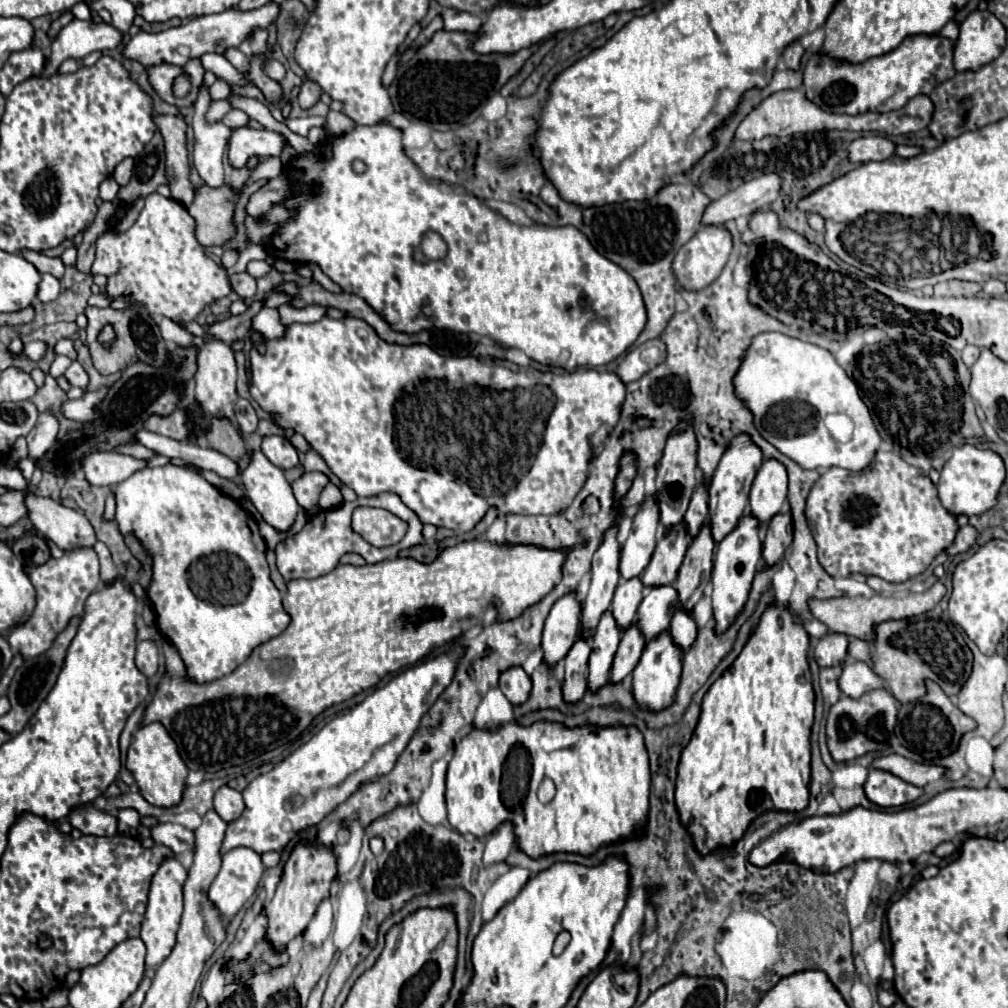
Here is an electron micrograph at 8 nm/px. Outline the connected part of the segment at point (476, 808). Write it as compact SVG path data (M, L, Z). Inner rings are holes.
M510 723L510 725L504 725L496 731L470 731L458 745L456 745L456 751L454 751L454 757L448 765L448 777L446 777L446 809L448 809L448 821L450 825L466 835L466 833L472 833L474 837L486 837L490 833L494 833L504 821L510 821L514 825L514 835L516 835L516 843L518 843L518 849L522 853L526 853L528 857L532 859L540 859L540 857L546 857L546 855L552 855L552 853L578 853L578 855L594 855L600 847L604 845L610 845L610 843L616 843L616 841L622 841L622 839L632 839L638 835L638 831L644 831L648 827L648 811L650 811L650 803L648 803L648 797L650 797L650 765L648 765L648 753L646 753L646 747L644 747L644 739L642 739L642 733L636 729L636 727L630 727L630 729L592 729L592 727L576 727L576 729L566 729L558 723L534 723L532 727L520 727L516 723ZM548 777L554 781L556 785L556 797L554 801L550 801L548 805L542 805L538 803L538 797L536 797L536 791L538 791L538 785L542 783L542 779Z

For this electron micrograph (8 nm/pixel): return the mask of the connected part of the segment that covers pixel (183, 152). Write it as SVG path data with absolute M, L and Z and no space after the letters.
M156 115L156 125L166 141L166 171L172 199L188 207L194 197L194 185L190 183L186 121L180 115Z

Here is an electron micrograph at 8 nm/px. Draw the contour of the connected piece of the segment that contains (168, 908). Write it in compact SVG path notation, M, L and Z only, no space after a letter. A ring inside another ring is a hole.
M166 857L154 879L152 879L152 887L150 887L150 901L148 901L148 909L142 921L142 941L148 949L146 955L146 967L156 969L172 951L174 943L176 943L176 931L180 925L180 915L182 915L182 885L188 877L188 871L184 869L184 865L176 859L176 857Z

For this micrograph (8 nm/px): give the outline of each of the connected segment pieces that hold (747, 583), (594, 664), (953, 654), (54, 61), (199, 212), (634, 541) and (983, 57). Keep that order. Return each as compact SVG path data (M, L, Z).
M746 515L740 519L738 527L716 545L714 571L712 571L712 611L714 611L718 635L722 635L728 627L732 627L732 623L742 613L742 609L748 601L752 579L754 579L756 569L760 567L760 559L762 559L762 543L760 543L758 527L760 527L758 521L752 515Z
M608 611L608 615L604 615L604 619L600 619L598 627L596 627L596 635L592 637L592 655L590 655L590 663L588 663L588 689L592 693L596 693L600 687L604 687L606 683L610 683L608 675L612 669L612 661L616 655L616 647L620 643L620 635L622 631L616 631L616 623L612 623L612 615Z
M940 607L920 617L876 625L874 641L850 637L848 655L864 661L900 703L910 703L924 695L924 679L936 681L946 695L956 695L972 671L972 653L964 643L962 631Z
M74 19L56 35L50 47L50 59L42 73L42 77L49 78L58 70L58 65L66 59L82 59L92 51L116 49L122 39L122 33L108 25L108 23L94 23L94 21L80 21Z
M230 185L220 189L202 187L196 191L196 199L188 211L196 221L196 239L200 245L224 245L236 235L234 209L238 193L240 191Z
M650 499L640 505L632 523L630 537L620 551L622 579L634 579L642 575L656 547L656 529L658 529L658 507L656 501Z
M974 11L960 25L960 35L958 35L956 45L954 45L954 69L958 73L978 71L980 67L994 61L1002 53L1004 45L1006 45L1004 25L990 11Z

